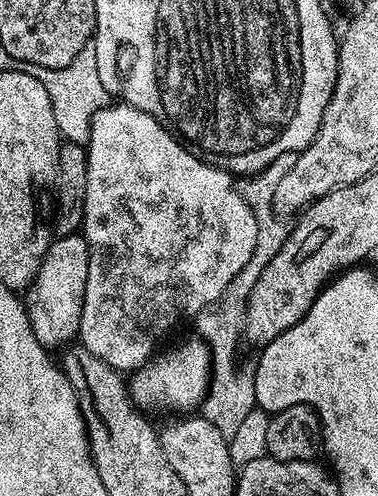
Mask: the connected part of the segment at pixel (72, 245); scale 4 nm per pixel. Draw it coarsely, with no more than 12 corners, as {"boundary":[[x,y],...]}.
{"boundary":[[83,234],[53,238],[22,302],[49,349],[77,338]]}

